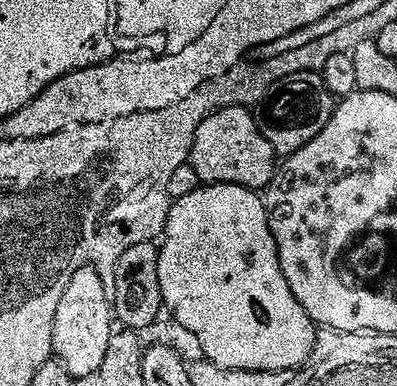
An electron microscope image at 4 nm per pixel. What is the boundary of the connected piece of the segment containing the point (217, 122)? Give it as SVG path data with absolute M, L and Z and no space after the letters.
M221 105L212 110L198 126L193 137L191 167L197 170L198 180L206 184L238 183L241 187L268 187L279 166L278 152L273 142L261 131L254 112L245 107Z

